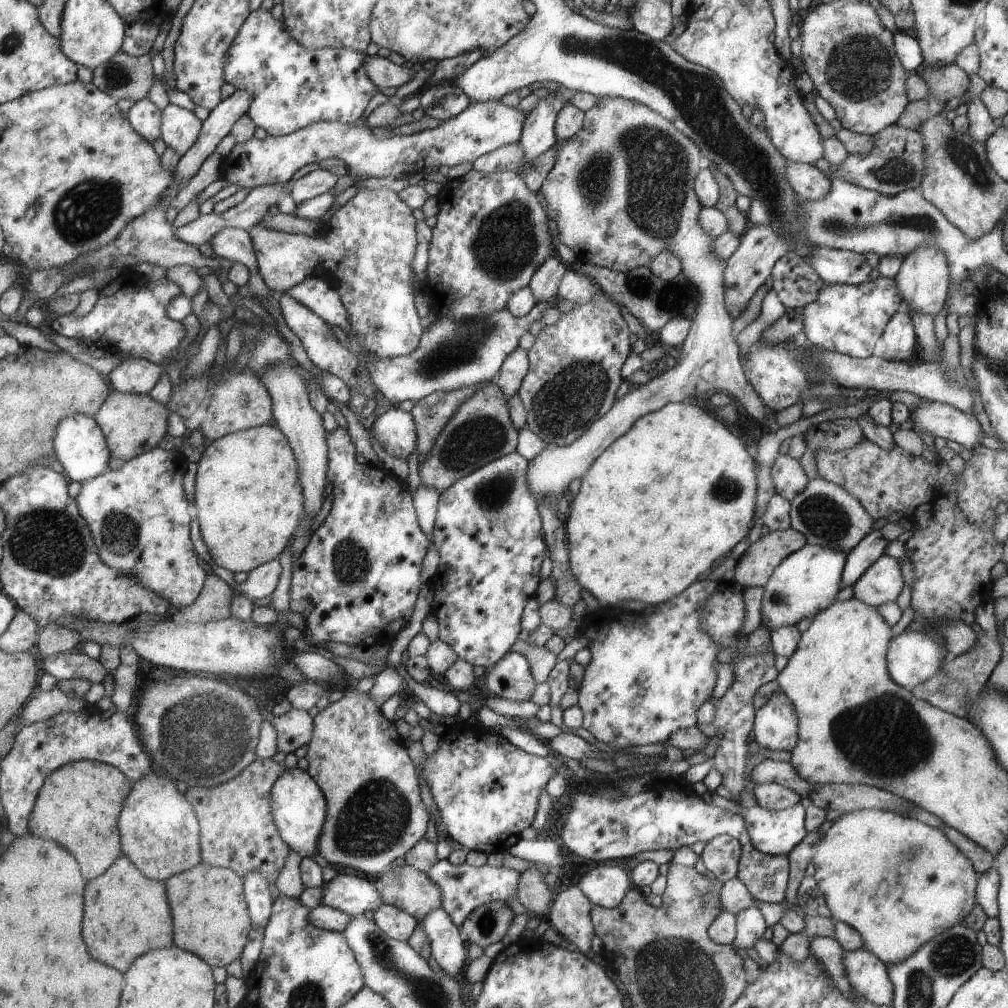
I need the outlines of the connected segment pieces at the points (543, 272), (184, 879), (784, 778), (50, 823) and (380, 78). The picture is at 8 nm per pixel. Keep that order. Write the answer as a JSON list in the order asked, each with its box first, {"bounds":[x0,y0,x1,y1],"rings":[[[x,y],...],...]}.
[{"bounds":[530,254,569,301],"rings":[[[552,254],[537,270],[531,279],[530,291],[534,299],[548,301],[556,298],[559,283],[563,280],[569,267]]]},{"bounds":[168,862,253,967],"rings":[[[202,862],[184,874],[176,874],[176,878],[168,878],[168,898],[172,898],[172,910],[176,910],[176,946],[200,956],[211,966],[228,967],[230,962],[238,959],[253,923],[244,900],[242,878],[235,871]]]},{"bounds":[751,759,814,797],"rings":[[[767,759],[762,762],[751,775],[751,784],[756,783],[779,783],[781,786],[791,788],[792,791],[808,797],[814,785],[808,783],[790,761],[776,761]]]},{"bounds":[31,759,132,878],"rings":[[[87,759],[69,763],[48,778],[31,817],[31,830],[64,844],[80,858],[86,878],[98,878],[122,856],[118,820],[130,792],[132,782],[119,767]]]},{"bounds":[368,55,415,93],"rings":[[[376,55],[369,56],[368,73],[372,82],[387,93],[407,84],[415,74],[412,68],[398,66],[389,59],[382,59]]]}]

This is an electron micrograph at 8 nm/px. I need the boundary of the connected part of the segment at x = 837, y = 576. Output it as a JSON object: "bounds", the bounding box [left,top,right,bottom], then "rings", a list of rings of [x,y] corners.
{"bounds":[761,545,847,632],"rings":[[[810,545],[788,557],[771,575],[765,588],[761,610],[761,627],[769,632],[783,625],[796,625],[805,617],[814,618],[835,603],[847,565],[844,550]]]}

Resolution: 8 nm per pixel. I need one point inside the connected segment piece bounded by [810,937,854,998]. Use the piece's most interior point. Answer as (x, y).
(828, 950)

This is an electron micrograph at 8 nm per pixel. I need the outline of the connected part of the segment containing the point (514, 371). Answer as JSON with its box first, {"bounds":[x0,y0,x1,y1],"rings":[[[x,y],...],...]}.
{"bounds":[497,346,529,397],"rings":[[[518,346],[504,360],[500,371],[498,372],[497,386],[507,397],[512,397],[519,392],[522,380],[529,370],[529,359],[527,352]]]}

